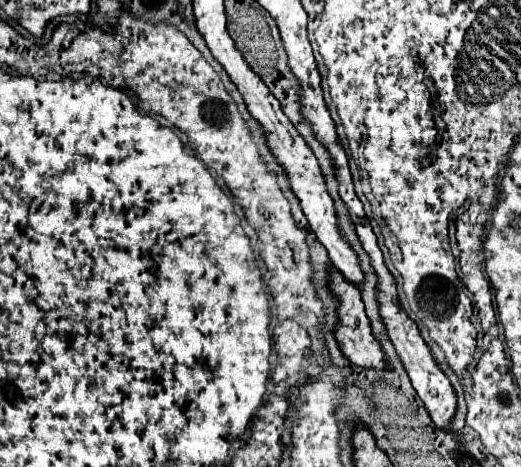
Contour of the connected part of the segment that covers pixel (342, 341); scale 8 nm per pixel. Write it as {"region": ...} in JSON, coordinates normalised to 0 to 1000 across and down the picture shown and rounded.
{"region":[[[635,574],[635,625],[655,642],[651,660],[647,660],[647,672],[651,672],[651,702],[643,707],[643,724],[651,732],[651,745],[655,754],[685,784],[693,788],[708,788],[708,792],[731,792],[731,797],[750,797],[747,788],[747,775],[739,771],[739,758],[735,758],[735,745],[727,737],[727,728],[720,728],[716,711],[712,711],[712,694],[708,694],[708,681],[697,664],[697,647],[693,647],[693,625],[681,608],[666,604],[643,574]]]}

